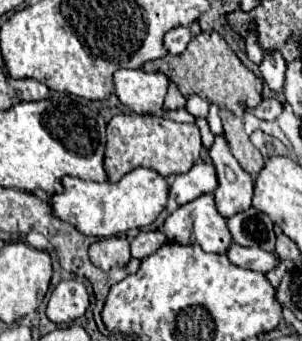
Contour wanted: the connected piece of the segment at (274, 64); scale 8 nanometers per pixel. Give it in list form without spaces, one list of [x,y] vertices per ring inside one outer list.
[[[263,51],[263,61],[261,61],[259,69],[261,69],[261,75],[263,75],[265,83],[273,91],[281,91],[283,89],[285,59],[281,57],[281,53],[277,53],[277,51]]]

